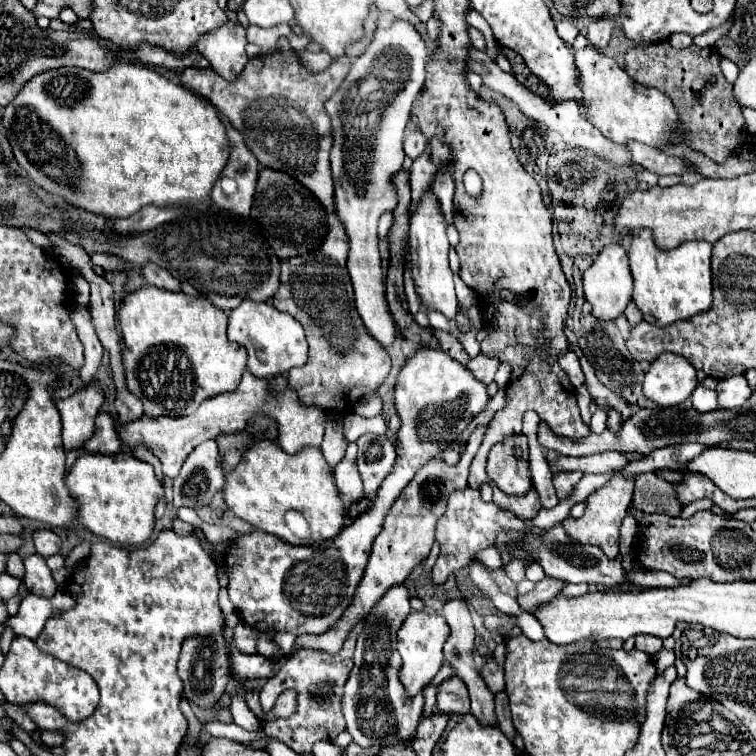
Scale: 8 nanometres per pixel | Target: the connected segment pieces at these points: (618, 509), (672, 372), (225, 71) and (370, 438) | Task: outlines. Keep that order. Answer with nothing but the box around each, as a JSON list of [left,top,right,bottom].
[[563,476,635,560],[643,352,697,406],[197,20,247,80],[357,434,395,498]]

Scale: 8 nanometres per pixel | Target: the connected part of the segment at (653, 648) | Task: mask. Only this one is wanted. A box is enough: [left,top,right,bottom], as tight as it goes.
[637,636,663,656]

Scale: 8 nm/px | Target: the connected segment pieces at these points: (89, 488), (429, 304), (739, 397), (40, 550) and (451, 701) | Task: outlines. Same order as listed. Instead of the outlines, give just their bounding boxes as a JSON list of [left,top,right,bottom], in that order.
[[67,454,165,546],[409,190,457,320],[717,376,751,408],[33,530,61,558],[437,676,469,716]]

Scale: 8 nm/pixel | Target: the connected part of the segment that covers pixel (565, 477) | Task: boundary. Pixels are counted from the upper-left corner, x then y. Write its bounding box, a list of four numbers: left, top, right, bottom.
[553,472,583,500]

